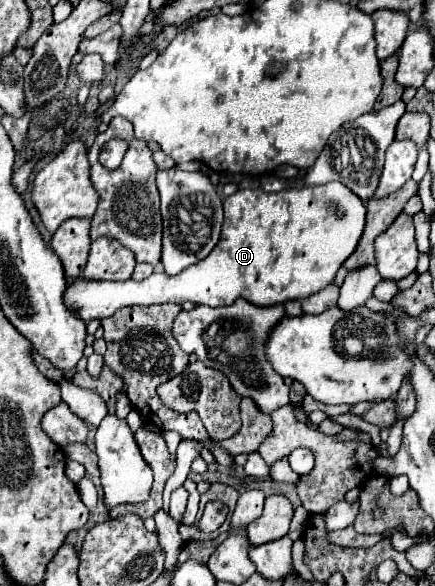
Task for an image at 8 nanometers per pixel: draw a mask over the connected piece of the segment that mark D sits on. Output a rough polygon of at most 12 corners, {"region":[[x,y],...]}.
{"region":[[341,182],[223,200],[179,276],[75,280],[87,322],[133,304],[257,306],[329,286],[365,228]]}

